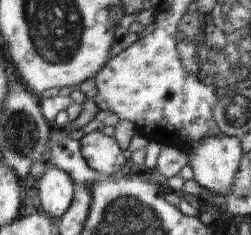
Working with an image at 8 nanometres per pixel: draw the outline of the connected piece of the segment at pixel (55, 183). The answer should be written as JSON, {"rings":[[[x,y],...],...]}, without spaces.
{"rings":[[[48,164],[43,178],[39,181],[38,191],[40,191],[42,209],[58,219],[71,208],[75,183],[68,173]]]}

